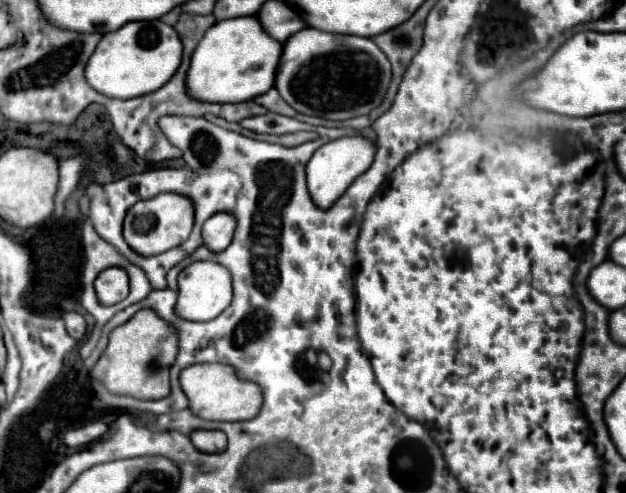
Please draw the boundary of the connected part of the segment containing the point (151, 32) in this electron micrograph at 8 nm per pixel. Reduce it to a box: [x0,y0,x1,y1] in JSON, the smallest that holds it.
[84,20,182,100]

